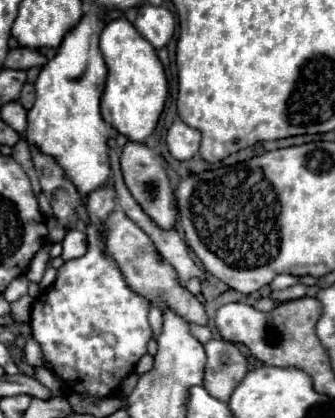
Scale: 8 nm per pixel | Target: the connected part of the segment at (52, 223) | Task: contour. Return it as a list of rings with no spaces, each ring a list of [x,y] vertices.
[[[54,218],[48,220],[48,242],[62,242],[66,236],[66,230],[62,226],[58,226],[58,222]]]

